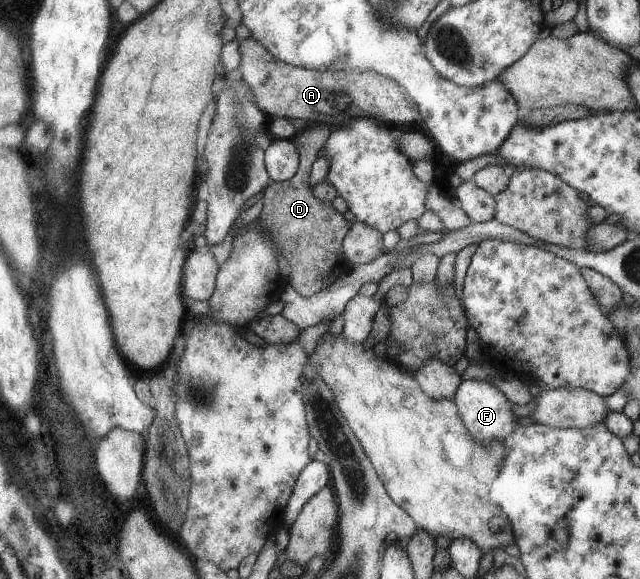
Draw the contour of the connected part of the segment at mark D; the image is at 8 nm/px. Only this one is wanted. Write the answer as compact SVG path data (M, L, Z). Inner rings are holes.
M327 125L309 126L294 137L299 149L300 164L297 173L288 180L269 185L263 191L263 210L260 219L265 223L267 231L283 249L288 283L302 297L310 297L331 287L331 284L352 267L343 255L341 242L351 229L353 220L348 214L337 211L331 203L320 198L318 191L309 186L309 177L319 150L323 149L329 137Z

